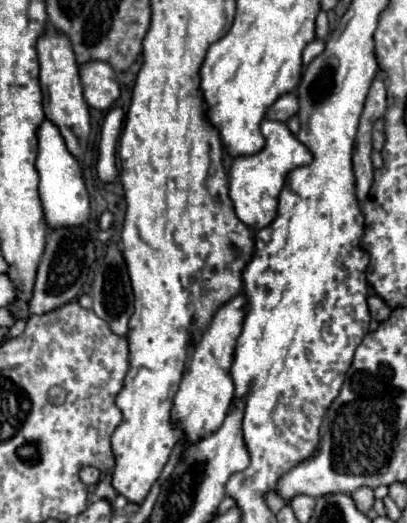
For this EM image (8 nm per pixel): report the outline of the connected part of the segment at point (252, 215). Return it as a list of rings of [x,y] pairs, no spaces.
[[[263,120],[261,124],[261,132],[265,136],[265,148],[253,156],[241,156],[241,158],[235,158],[233,164],[231,164],[231,170],[229,170],[229,196],[233,200],[233,208],[235,208],[235,214],[237,218],[249,226],[251,230],[261,230],[265,226],[269,226],[275,218],[277,218],[277,198],[279,198],[279,192],[285,184],[285,176],[297,168],[297,166],[305,166],[313,160],[313,154],[289,132],[287,124],[285,122],[275,122],[275,120]]]

